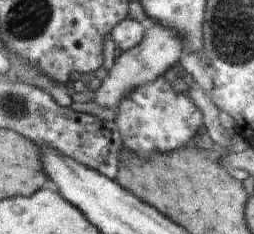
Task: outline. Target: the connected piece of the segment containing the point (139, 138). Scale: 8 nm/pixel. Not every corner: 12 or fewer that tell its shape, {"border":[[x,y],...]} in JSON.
{"border":[[162,76],[116,107],[143,158],[193,145],[203,115]]}

